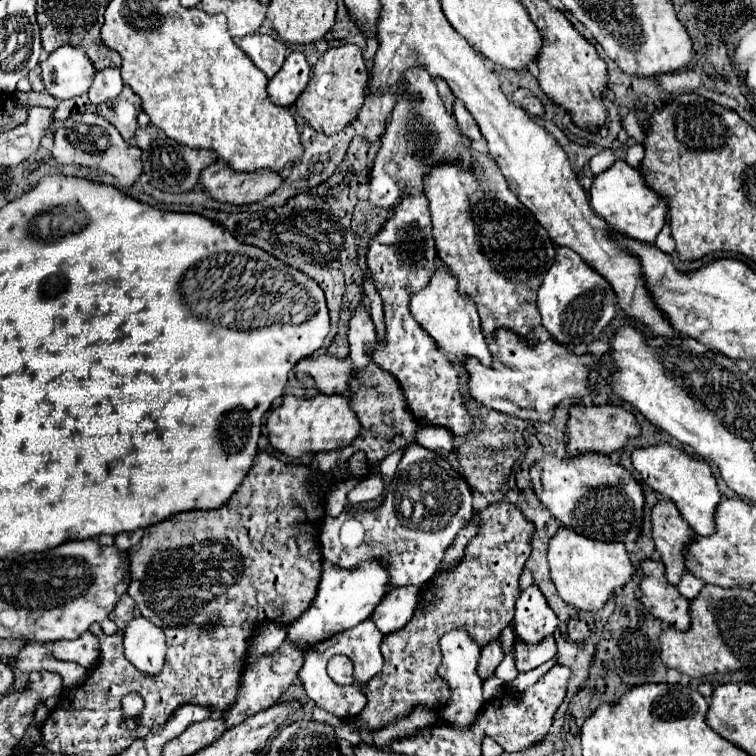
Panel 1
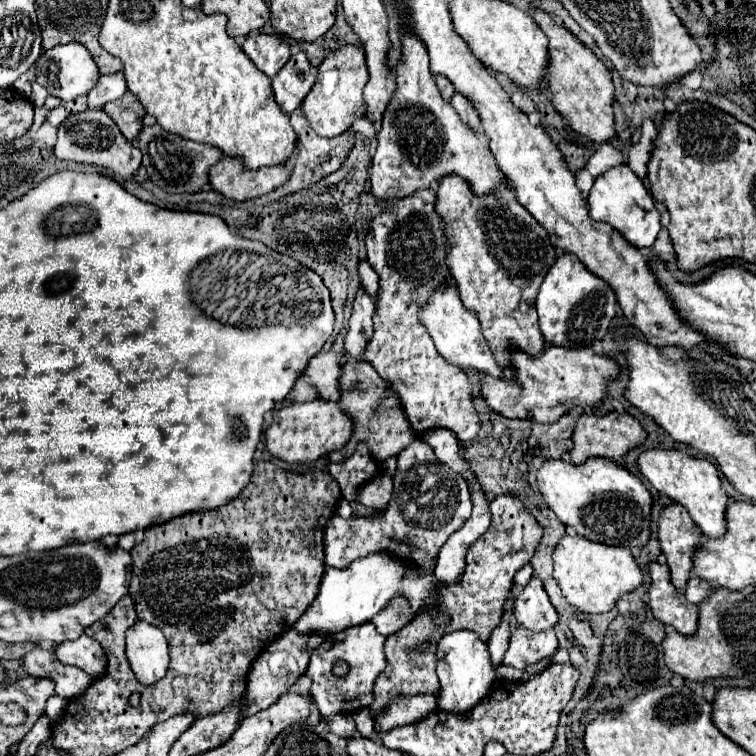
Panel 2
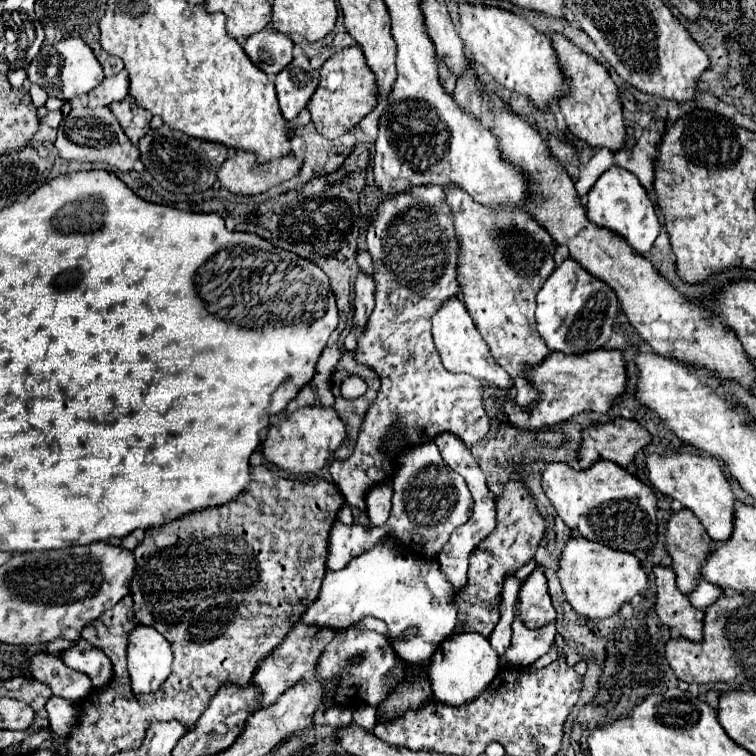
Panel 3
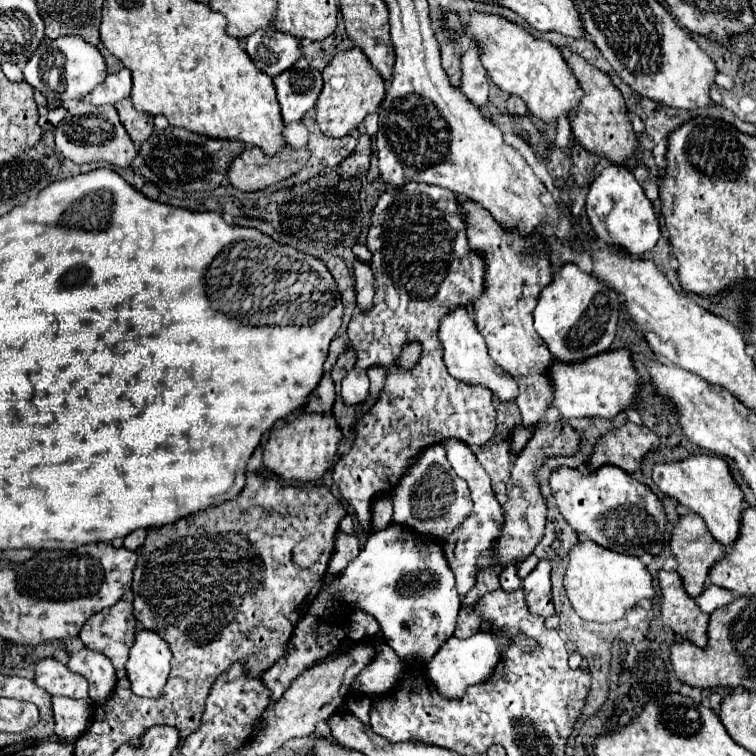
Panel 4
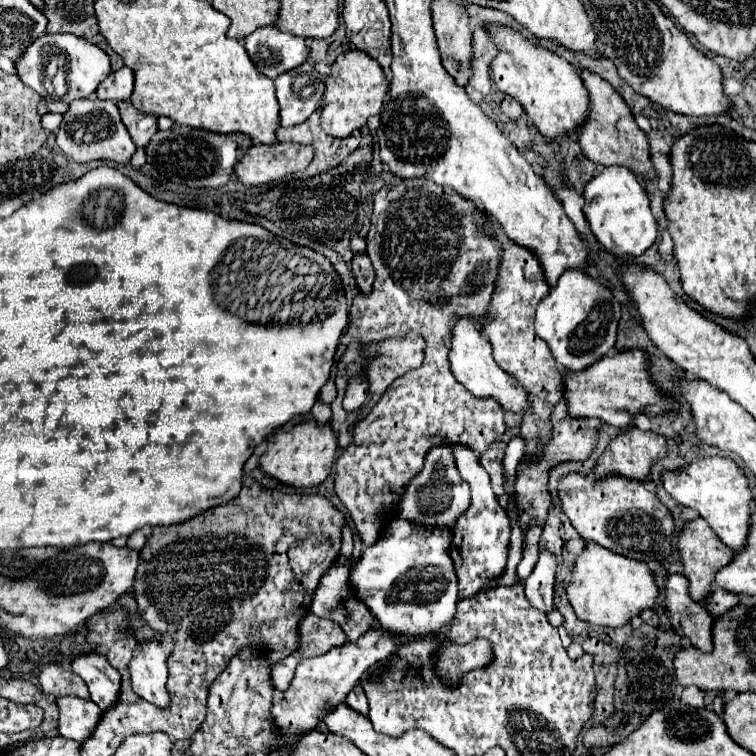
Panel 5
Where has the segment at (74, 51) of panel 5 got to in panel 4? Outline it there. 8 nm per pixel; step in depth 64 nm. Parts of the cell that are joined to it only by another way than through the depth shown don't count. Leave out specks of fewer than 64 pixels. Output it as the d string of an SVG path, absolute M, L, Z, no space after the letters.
M60 36L56 40L44 38L36 52L30 56L30 60L22 68L24 80L42 92L46 98L56 100L72 100L88 96L98 84L106 78L106 62L100 50L88 42L84 42L80 36Z

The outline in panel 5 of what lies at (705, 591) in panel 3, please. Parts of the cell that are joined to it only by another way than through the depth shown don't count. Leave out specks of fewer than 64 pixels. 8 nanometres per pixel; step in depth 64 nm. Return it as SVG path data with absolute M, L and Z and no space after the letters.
M714 588L712 596L708 596L708 600L704 602L704 606L708 608L708 612L712 612L714 618L724 616L736 604L740 604L740 596L732 592L724 592L722 588Z

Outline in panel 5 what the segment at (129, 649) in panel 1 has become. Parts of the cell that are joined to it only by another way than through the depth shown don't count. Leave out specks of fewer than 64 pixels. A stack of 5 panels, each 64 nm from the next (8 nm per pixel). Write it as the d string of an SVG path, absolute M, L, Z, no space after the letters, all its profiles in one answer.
M146 642L134 652L134 658L130 662L132 688L138 692L140 698L162 710L170 708L170 696L166 690L166 658L168 654L158 642Z

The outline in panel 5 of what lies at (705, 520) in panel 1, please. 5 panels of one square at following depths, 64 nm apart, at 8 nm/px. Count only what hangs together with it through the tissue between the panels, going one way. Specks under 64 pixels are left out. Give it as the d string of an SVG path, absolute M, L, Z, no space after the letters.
M700 458L680 472L664 472L662 486L686 508L694 508L710 524L716 536L732 550L742 550L748 544L748 526L752 514L752 488L744 470L730 458Z

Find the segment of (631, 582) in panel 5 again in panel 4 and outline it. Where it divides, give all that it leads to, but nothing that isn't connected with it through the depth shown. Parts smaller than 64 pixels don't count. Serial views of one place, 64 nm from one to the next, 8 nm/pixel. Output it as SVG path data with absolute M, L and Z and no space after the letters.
M582 540L572 550L564 576L564 586L576 614L582 620L592 622L616 622L624 618L626 610L634 608L640 600L650 600L656 594L652 586L652 576L640 558L620 556L612 550L592 544L590 540Z

